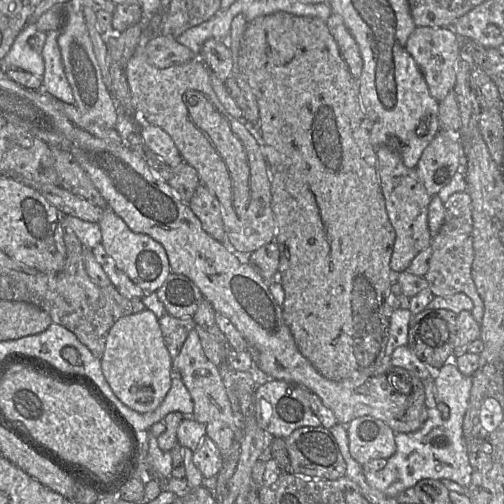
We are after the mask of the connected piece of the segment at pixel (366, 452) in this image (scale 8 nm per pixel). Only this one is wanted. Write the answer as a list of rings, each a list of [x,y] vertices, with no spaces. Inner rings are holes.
[[[355,418],[346,428],[350,455],[362,466],[371,460],[388,460],[397,450],[395,432],[377,418]]]

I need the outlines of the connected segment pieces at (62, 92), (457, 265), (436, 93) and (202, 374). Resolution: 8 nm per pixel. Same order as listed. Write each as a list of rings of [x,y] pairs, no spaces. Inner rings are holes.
[[[60,30],[46,32],[42,49],[44,73],[42,75],[42,91],[67,104],[74,104],[72,89],[66,78],[58,46]]]
[[[467,190],[456,192],[448,198],[444,207],[444,222],[439,232],[432,238],[432,257],[424,277],[428,282],[428,288],[435,297],[449,297],[458,293],[466,294],[474,304],[471,313],[481,325],[485,306],[472,279],[474,247],[471,196]]]
[[[416,26],[407,40],[407,51],[423,74],[430,95],[439,102],[454,89],[457,62],[460,55],[460,39],[451,27],[431,28]]]
[[[194,329],[189,333],[179,354],[172,361],[173,376],[180,377],[188,389],[194,405],[192,418],[206,427],[206,436],[215,442],[224,460],[224,454],[235,441],[240,441],[241,444],[242,433],[234,423],[231,404],[219,367],[205,356],[200,338]]]

